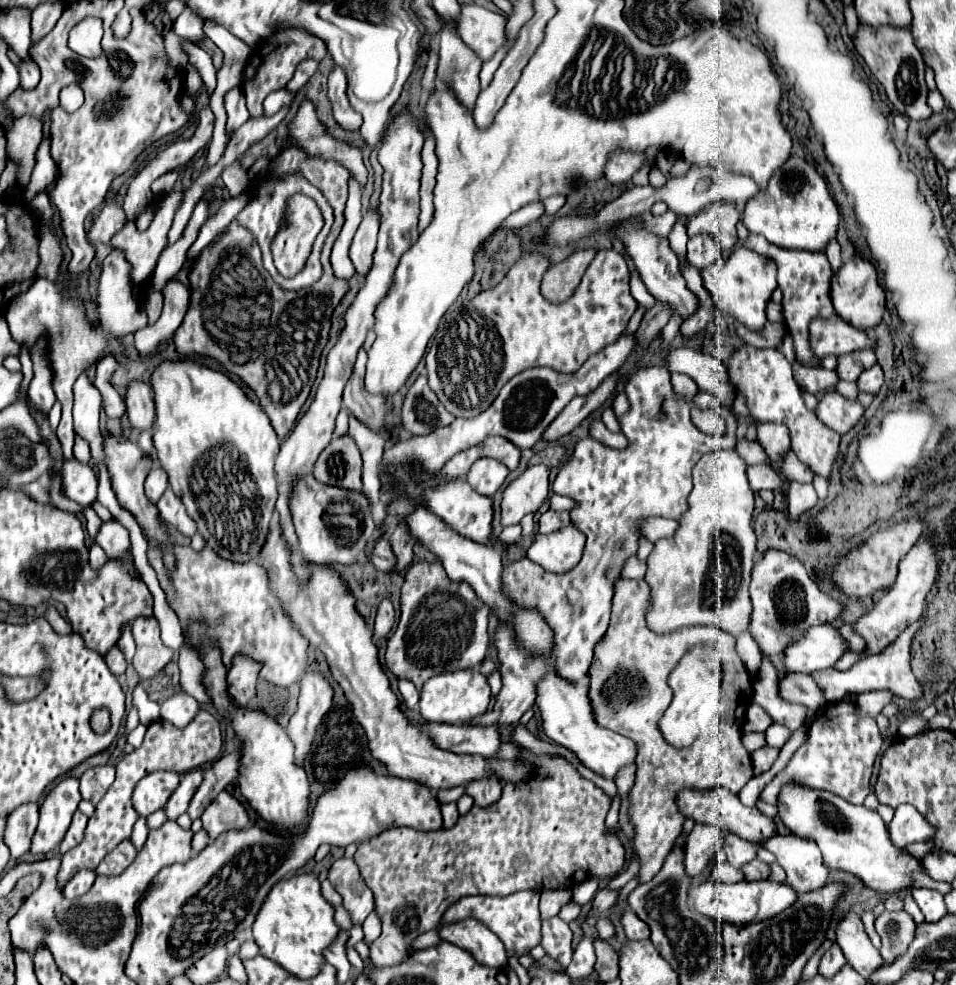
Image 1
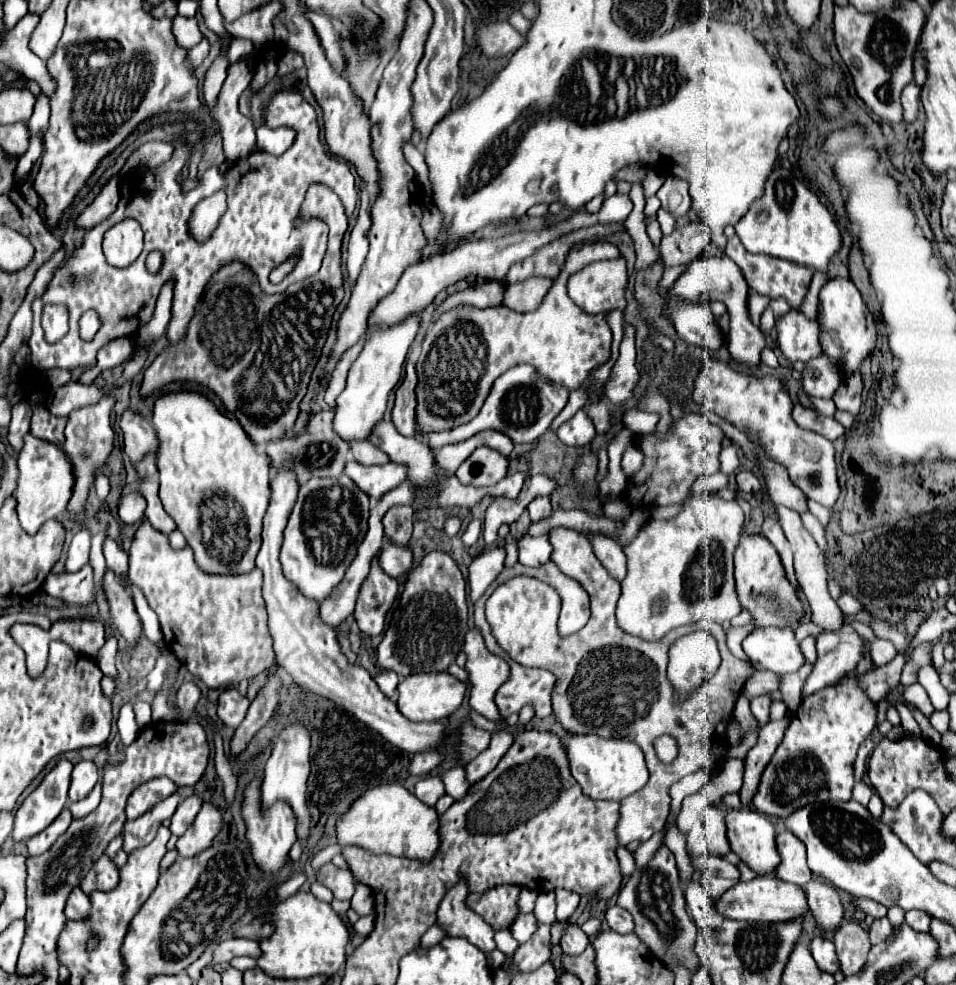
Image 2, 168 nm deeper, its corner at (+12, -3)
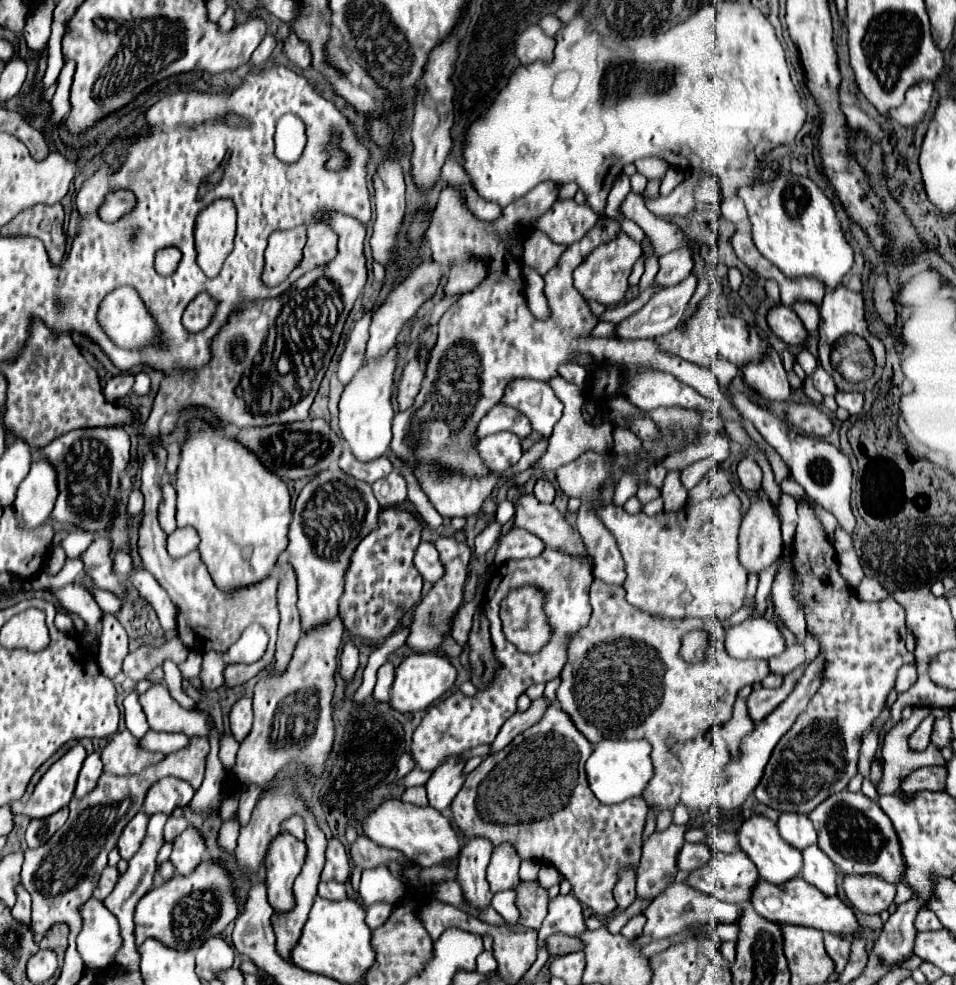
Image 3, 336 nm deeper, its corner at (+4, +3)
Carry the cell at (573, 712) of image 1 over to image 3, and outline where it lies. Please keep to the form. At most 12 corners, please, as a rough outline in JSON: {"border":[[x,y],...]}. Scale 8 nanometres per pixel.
{"border":[[603,740],[587,760],[603,804],[641,796],[651,778],[647,740]]}

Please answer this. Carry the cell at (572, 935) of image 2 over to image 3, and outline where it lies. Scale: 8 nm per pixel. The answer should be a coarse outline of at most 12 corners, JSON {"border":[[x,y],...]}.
{"border":[[573,894],[549,900],[539,938],[553,932],[585,932],[581,904]]}

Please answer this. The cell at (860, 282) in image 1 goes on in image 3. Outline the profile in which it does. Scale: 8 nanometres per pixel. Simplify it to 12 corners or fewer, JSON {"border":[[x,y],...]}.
{"border":[[851,290],[827,292],[819,306],[819,364],[833,372],[831,344],[859,334],[871,346],[877,368],[885,346],[865,322],[863,298]]}

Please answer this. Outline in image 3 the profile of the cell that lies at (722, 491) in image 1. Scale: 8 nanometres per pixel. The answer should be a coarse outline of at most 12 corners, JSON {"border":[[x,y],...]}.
{"border":[[741,500],[597,510],[629,604],[727,624],[743,606]]}

